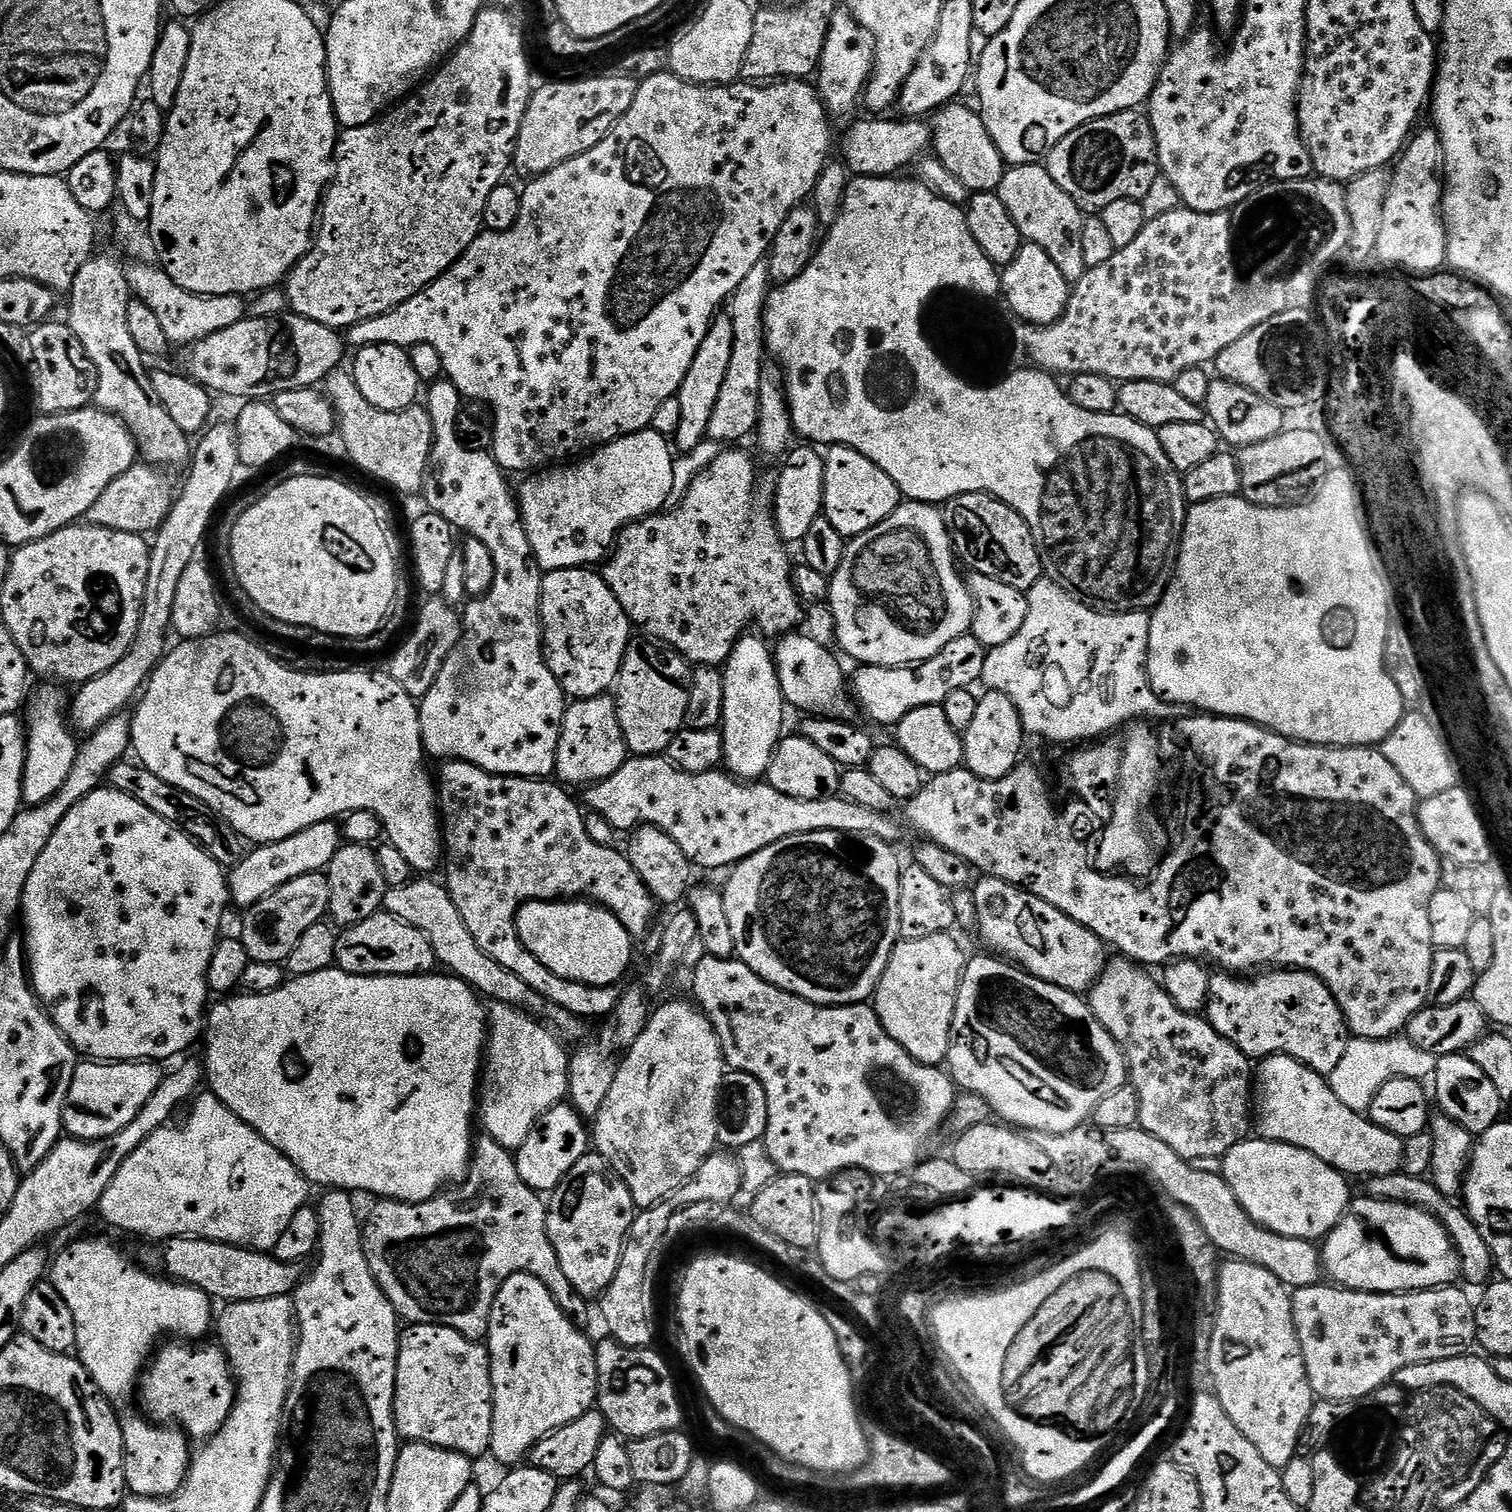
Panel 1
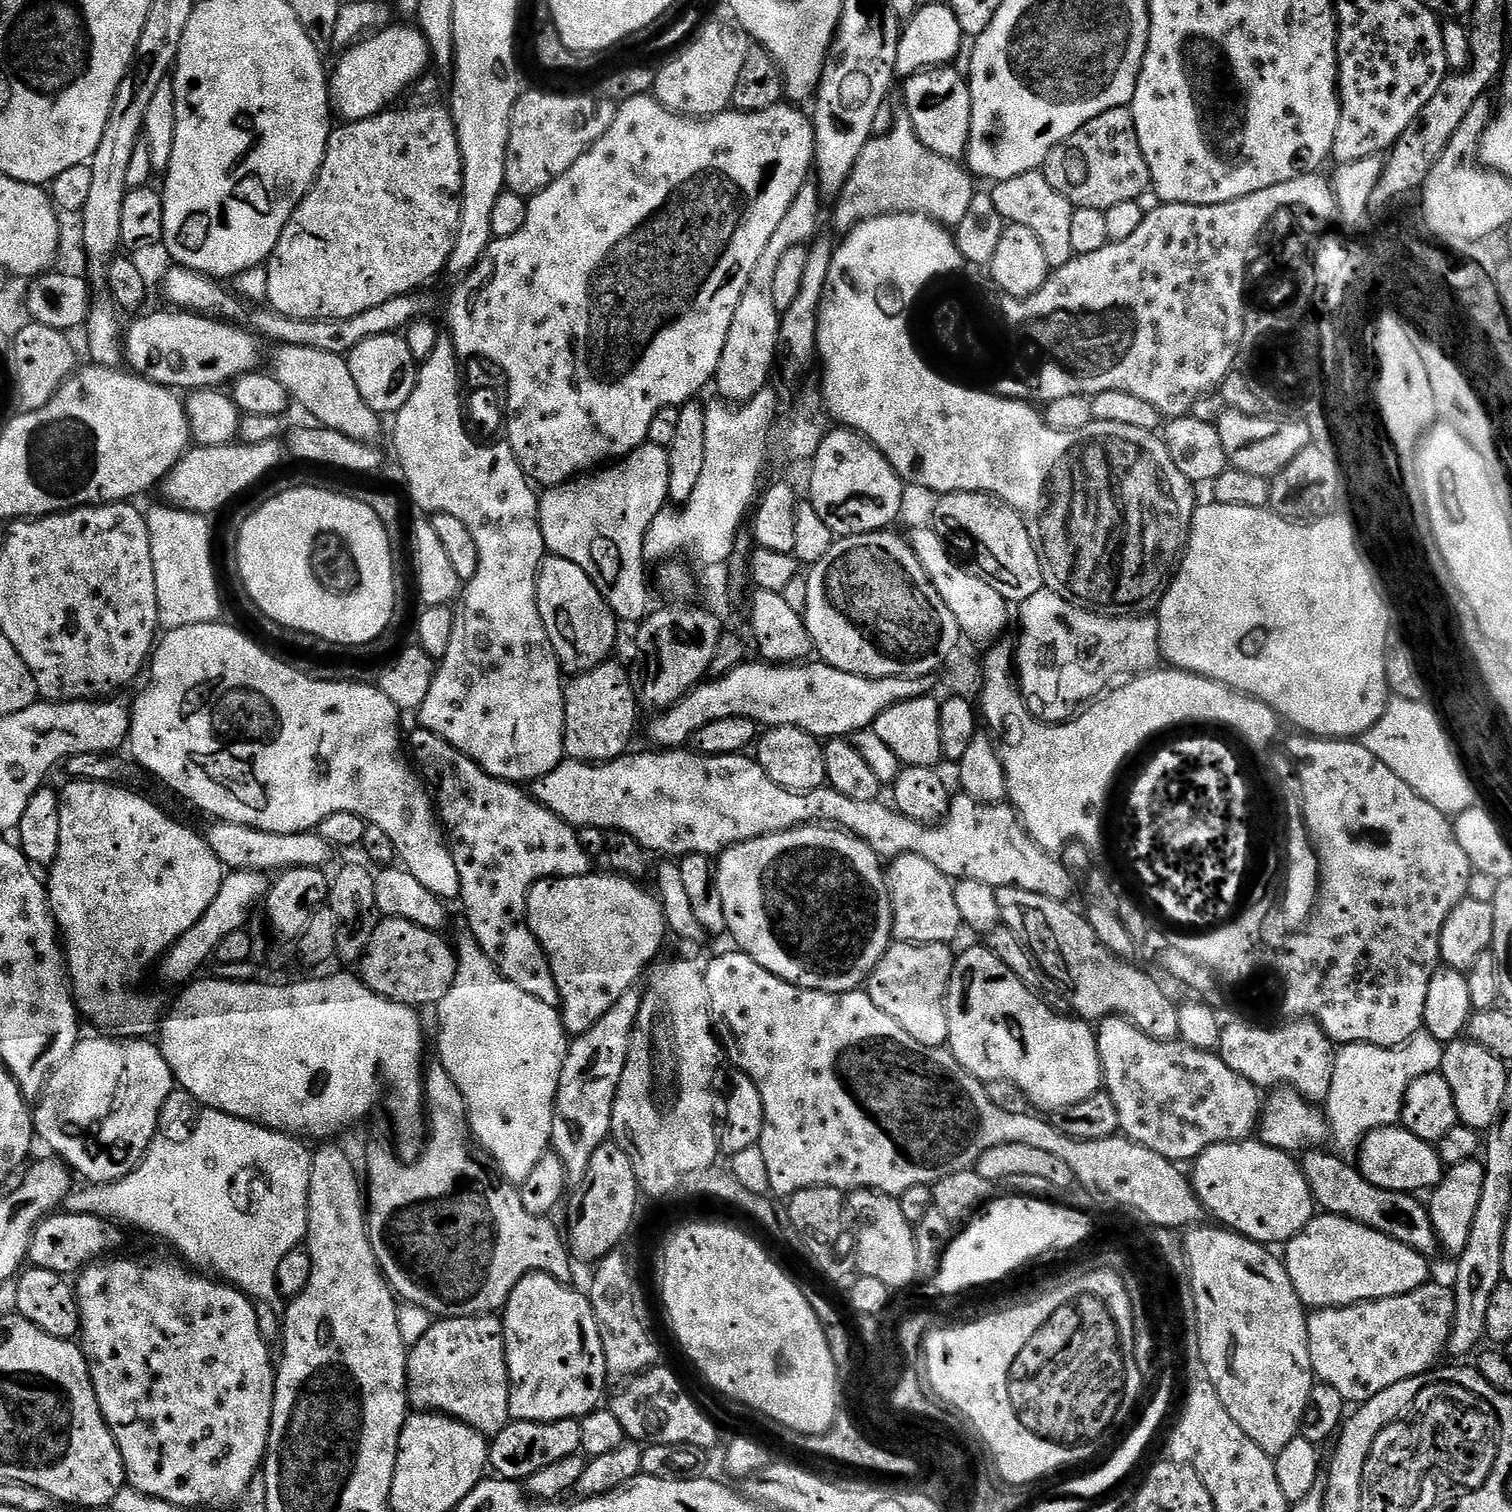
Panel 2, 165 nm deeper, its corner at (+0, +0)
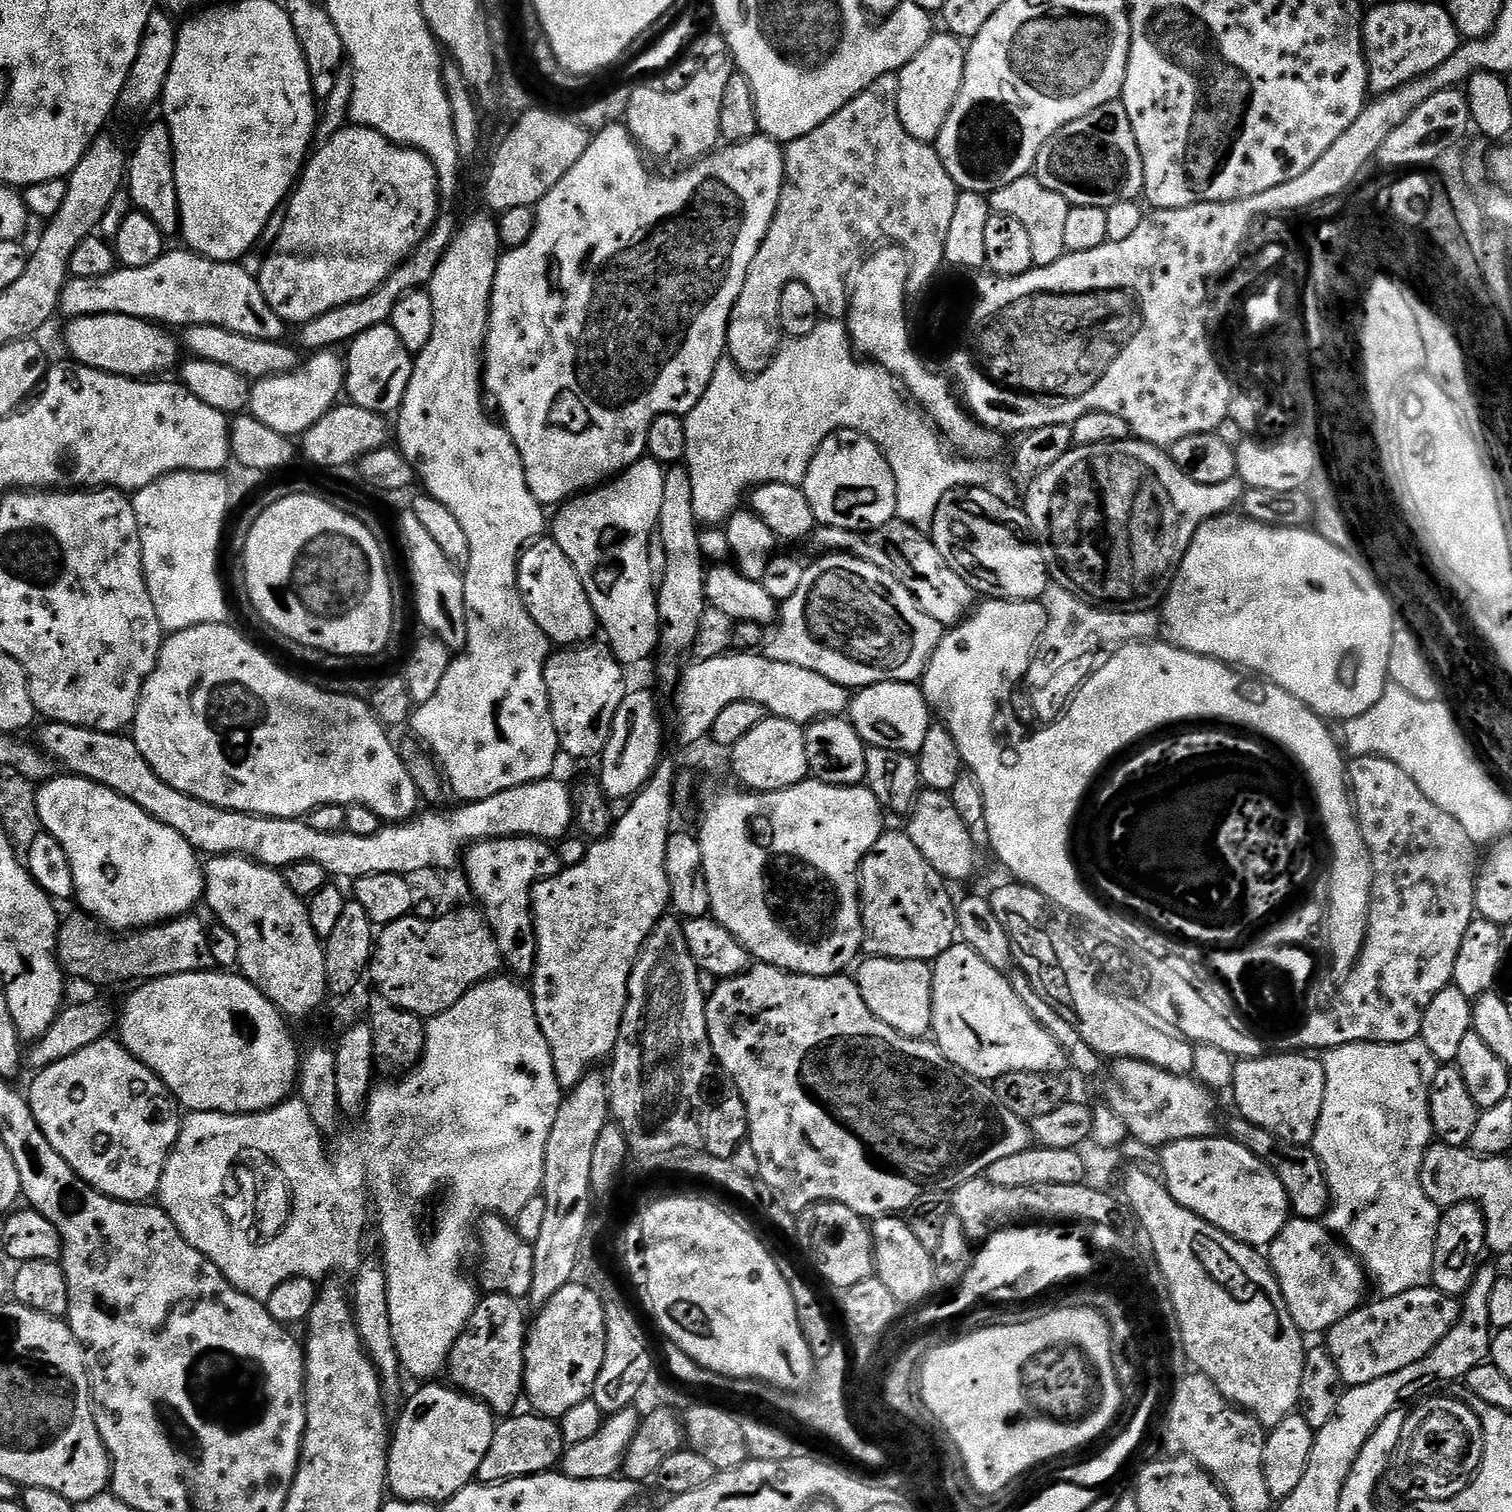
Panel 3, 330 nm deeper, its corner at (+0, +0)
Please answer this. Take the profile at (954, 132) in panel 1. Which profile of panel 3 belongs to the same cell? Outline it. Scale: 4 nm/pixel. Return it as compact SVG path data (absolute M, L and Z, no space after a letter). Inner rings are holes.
M940 30L930 37L922 50L918 50L918 54L914 54L905 68L900 69L898 118L902 118L902 126L906 126L911 136L925 142L934 142L939 138L942 126L946 126L946 118L962 90L965 66L965 41Z

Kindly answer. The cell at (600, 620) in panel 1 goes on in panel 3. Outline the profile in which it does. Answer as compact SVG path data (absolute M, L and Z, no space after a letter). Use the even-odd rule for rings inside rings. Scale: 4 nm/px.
M551 538L532 541L520 554L518 562L518 590L530 618L556 646L579 646L597 635L596 615L590 606L586 586L578 578L578 570L562 554L562 546Z

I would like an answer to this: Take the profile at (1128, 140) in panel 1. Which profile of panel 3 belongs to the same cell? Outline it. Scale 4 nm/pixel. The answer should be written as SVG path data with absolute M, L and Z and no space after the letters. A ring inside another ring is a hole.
M1123 99L1106 102L1106 106L1098 106L1098 110L1090 110L1090 114L1062 126L1062 130L1054 133L1042 150L1038 150L1034 175L1042 186L1062 194L1072 206L1109 208L1118 202L1139 201L1144 190L1142 154L1138 142L1134 142L1134 126L1130 126L1130 114L1126 114Z

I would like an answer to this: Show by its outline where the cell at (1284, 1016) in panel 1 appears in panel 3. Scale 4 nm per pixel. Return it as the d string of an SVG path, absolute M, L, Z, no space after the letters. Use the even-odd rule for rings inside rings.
M1296 1054L1291 1059L1292 1064L1279 1064L1276 1058L1237 1059L1230 1095L1236 1099L1235 1111L1242 1119L1254 1122L1254 1126L1264 1128L1288 1144L1308 1146L1322 1114L1326 1074L1323 1063L1315 1055Z

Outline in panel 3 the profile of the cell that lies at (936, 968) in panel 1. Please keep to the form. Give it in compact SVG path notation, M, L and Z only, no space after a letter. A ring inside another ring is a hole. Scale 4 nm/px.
M881 956L861 959L859 964L854 979L862 994L862 1002L870 1006L870 1014L898 1030L898 1034L927 1037L932 1031L932 964L923 960L891 960Z

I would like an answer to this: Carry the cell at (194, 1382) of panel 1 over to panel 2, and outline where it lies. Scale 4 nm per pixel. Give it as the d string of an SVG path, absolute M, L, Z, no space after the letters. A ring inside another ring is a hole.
M104 1258L87 1265L79 1273L80 1281L75 1281L74 1291L80 1304L80 1331L84 1355L88 1358L88 1373L92 1379L94 1394L98 1398L98 1406L102 1410L102 1418L108 1423L108 1429L114 1434L116 1445L122 1454L127 1483L134 1490L150 1498L165 1500L186 1510L228 1508L247 1494L255 1476L257 1479L264 1458L268 1454L268 1439L273 1433L272 1415L278 1368L274 1363L274 1356L272 1360L271 1350L268 1349L269 1341L258 1326L257 1305L239 1288L233 1288L231 1284L216 1278L207 1280L204 1277L207 1275L185 1266L179 1259L176 1259L177 1261L112 1259L116 1258Z

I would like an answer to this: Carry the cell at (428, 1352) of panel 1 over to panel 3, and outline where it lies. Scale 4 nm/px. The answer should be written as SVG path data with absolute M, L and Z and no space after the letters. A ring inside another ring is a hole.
M500 1292L485 1295L477 1303L476 1312L464 1327L458 1342L452 1347L446 1365L447 1375L452 1375L451 1383L461 1392L481 1400L492 1409L497 1417L507 1418L517 1411L524 1396L524 1344L528 1341L529 1321L524 1321L525 1305L515 1296L504 1296Z

